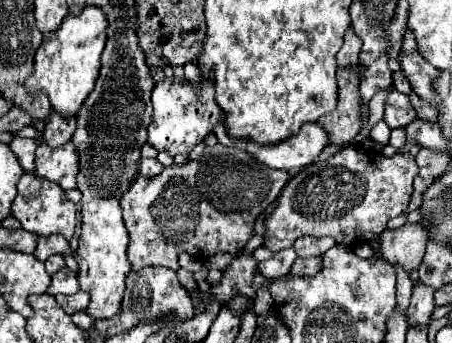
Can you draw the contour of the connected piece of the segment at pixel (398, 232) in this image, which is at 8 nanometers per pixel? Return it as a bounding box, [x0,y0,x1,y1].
[381,223,429,271]

